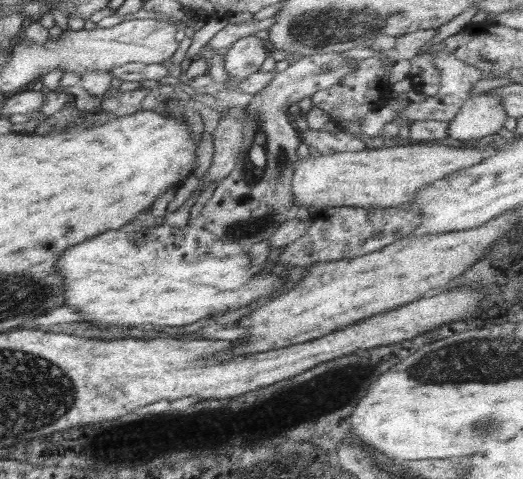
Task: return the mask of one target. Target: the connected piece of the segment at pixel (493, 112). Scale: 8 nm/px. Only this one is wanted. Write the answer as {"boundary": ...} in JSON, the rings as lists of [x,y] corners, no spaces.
{"boundary":[[[483,92],[471,95],[448,122],[448,137],[466,142],[493,135],[503,129],[507,117],[502,99],[497,94]]]}

